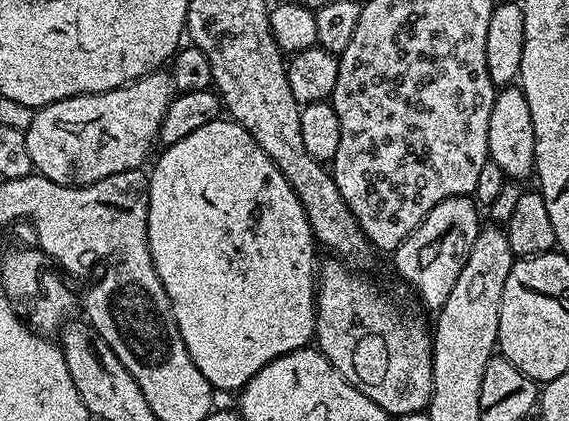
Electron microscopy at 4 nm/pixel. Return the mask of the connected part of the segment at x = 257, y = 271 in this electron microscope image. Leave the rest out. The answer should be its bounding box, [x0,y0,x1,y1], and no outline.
[145,118,319,393]

